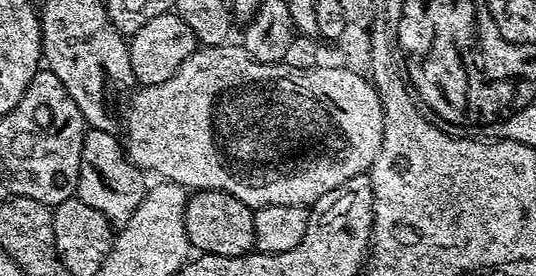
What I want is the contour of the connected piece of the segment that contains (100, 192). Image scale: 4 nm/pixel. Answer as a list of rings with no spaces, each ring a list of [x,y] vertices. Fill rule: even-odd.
[[[86,130],[81,136],[81,168],[77,178],[76,198],[91,209],[99,209],[110,224],[125,224],[145,197],[146,176],[129,160],[126,148],[111,131]]]

